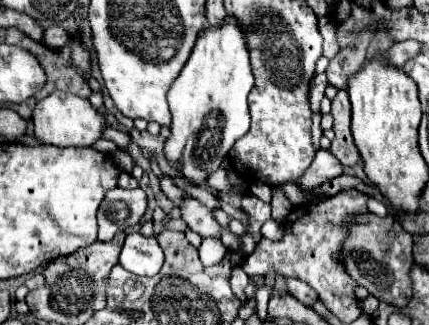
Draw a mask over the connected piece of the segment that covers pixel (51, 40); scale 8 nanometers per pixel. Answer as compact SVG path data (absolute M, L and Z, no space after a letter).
M47 26L43 30L43 42L45 46L49 48L59 48L59 46L65 46L69 40L67 32L61 28L61 26Z

